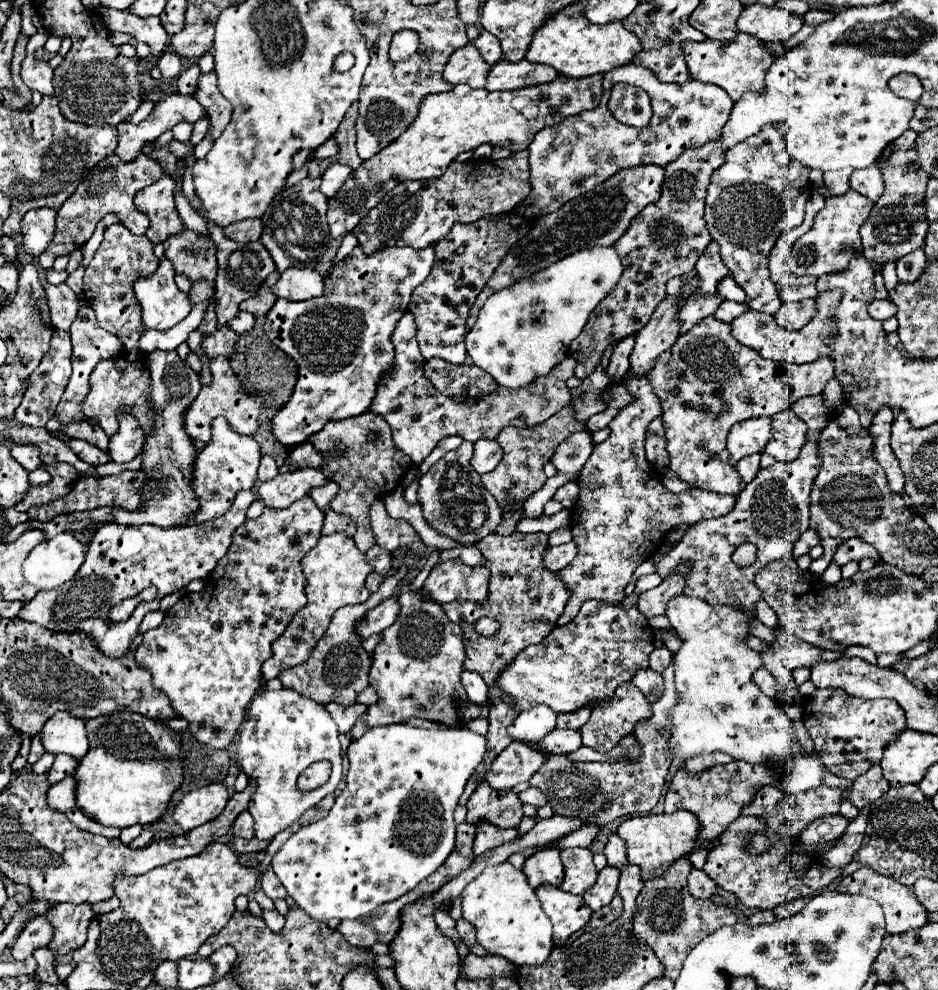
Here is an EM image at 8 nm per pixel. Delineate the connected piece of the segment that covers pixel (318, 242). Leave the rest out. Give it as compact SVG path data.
M305 178L299 184L285 188L281 194L273 198L265 214L261 216L263 234L261 242L271 252L277 270L283 272L289 266L307 266L317 268L317 264L327 256L329 250L329 226L325 220L327 212L327 196L319 190L321 178Z

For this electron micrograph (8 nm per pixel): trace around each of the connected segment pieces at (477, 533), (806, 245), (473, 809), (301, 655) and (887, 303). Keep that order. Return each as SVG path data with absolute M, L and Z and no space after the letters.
M465 440L459 448L447 452L439 462L429 468L429 472L419 478L419 502L425 520L433 528L437 528L439 534L447 534L465 546L493 534L503 520L497 500L481 484L481 474L473 470L471 458L473 442Z
M847 190L841 196L831 196L825 200L825 208L817 212L813 228L803 234L791 248L787 258L787 270L795 276L823 276L823 274L837 274L847 270L853 258L863 256L859 228L869 218L873 202L867 196L861 196L855 190Z
M481 782L467 802L467 822L489 820L499 828L517 828L523 818L521 800L513 790L493 790L489 782Z
M345 534L321 536L317 546L311 548L309 554L305 554L305 558L301 560L301 566L303 566L303 576L307 580L305 594L309 602L305 608L297 612L297 616L293 616L285 632L273 642L273 656L263 664L263 670L261 670L261 680L265 682L271 678L277 678L281 670L309 660L313 646L323 636L335 610L347 604L361 604L369 598L369 592L365 588L365 578L373 572L373 568L365 562L365 554L359 552L355 542Z
M889 298L873 300L873 302L869 304L869 314L871 314L875 320L891 318L891 316L895 316L895 312L897 312L897 306L895 306Z

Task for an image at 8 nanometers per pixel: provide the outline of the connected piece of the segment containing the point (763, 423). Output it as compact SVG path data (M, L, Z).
M749 418L733 424L727 436L727 448L733 464L743 456L763 450L763 444L771 436L771 418Z

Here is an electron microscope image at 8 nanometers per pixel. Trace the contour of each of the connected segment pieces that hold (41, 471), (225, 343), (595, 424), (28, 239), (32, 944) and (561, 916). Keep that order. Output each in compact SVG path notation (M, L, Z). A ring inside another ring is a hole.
M39 466L33 472L29 472L29 482L31 484L47 484L49 480L51 480L51 474L45 470L45 466Z
M225 324L225 326L219 326L213 334L205 334L203 336L203 342L201 342L201 348L203 352L213 358L213 356L229 356L233 352L233 346L235 346L235 332Z
M605 408L603 412L591 416L591 420L587 422L587 428L589 428L591 432L597 432L597 430L601 430L601 428L607 428L609 422L615 418L615 414L617 414L615 408Z
M37 208L33 212L27 212L21 220L21 234L23 234L21 248L27 254L39 256L53 240L53 232L55 232L55 210Z
M33 916L25 928L21 930L21 934L17 936L11 954L15 960L25 960L27 956L33 954L35 948L47 946L49 940L53 938L53 928L51 924L47 924L47 920L43 916Z
M543 884L543 886L535 888L535 894L541 902L541 908L553 922L553 942L557 946L563 946L567 942L567 938L573 932L581 930L593 914L591 908L585 906L581 896L563 892L555 886Z

